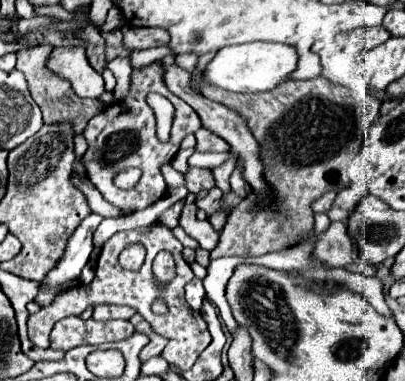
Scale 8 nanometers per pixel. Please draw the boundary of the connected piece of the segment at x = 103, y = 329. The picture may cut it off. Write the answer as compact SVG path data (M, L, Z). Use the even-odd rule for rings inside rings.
M69 316L59 320L51 330L51 348L55 350L71 350L79 346L79 342L107 342L107 340L123 340L131 336L133 326L129 320L83 320L79 316Z

